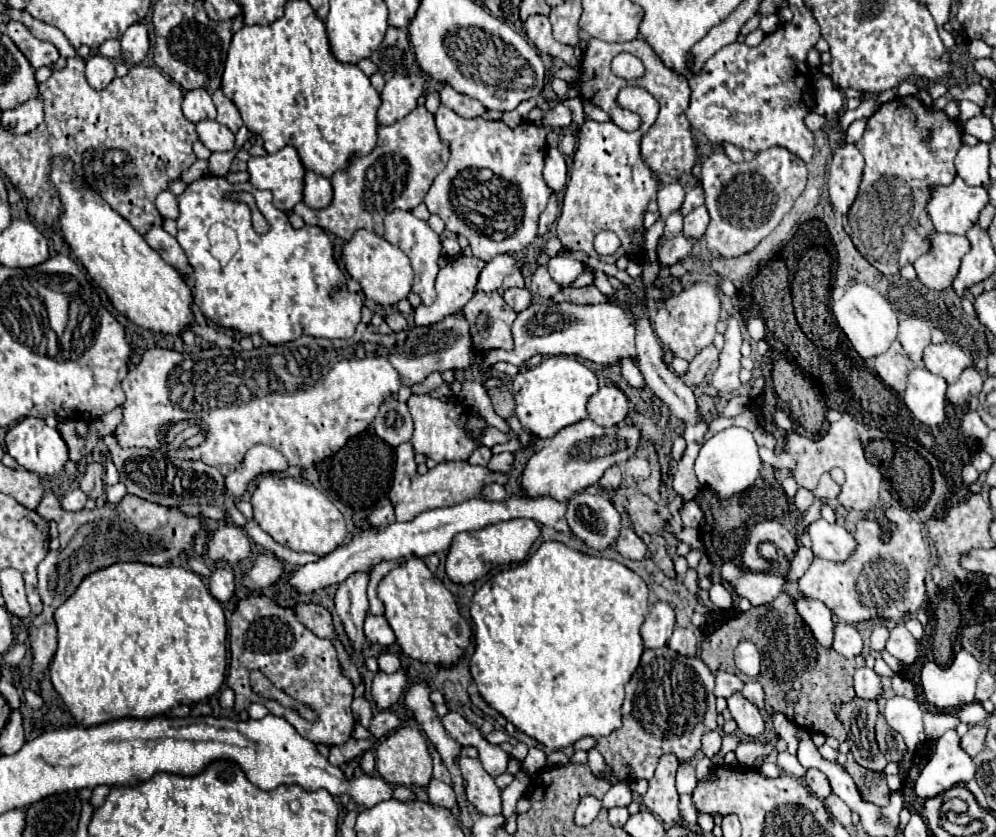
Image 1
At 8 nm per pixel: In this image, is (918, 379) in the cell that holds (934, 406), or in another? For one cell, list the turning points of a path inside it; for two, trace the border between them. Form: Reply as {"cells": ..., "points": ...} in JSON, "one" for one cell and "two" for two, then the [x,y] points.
{"cells":"one","points":[[935,405]]}

